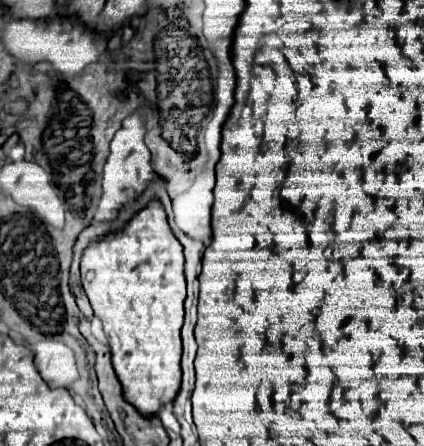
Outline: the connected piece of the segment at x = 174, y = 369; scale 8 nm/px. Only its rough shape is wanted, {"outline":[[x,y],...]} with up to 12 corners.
{"outline":[[158,200],[86,248],[124,398],[180,390],[184,256]]}

